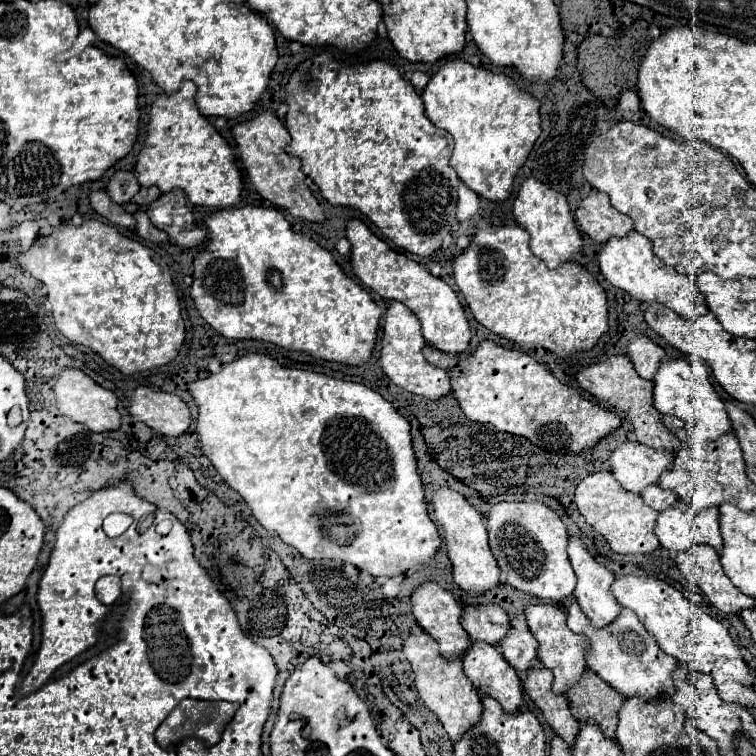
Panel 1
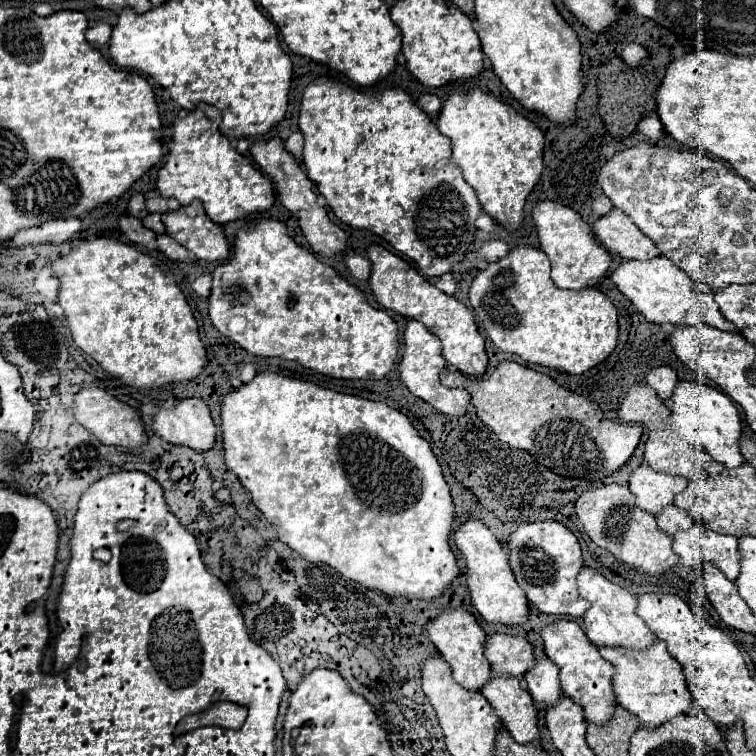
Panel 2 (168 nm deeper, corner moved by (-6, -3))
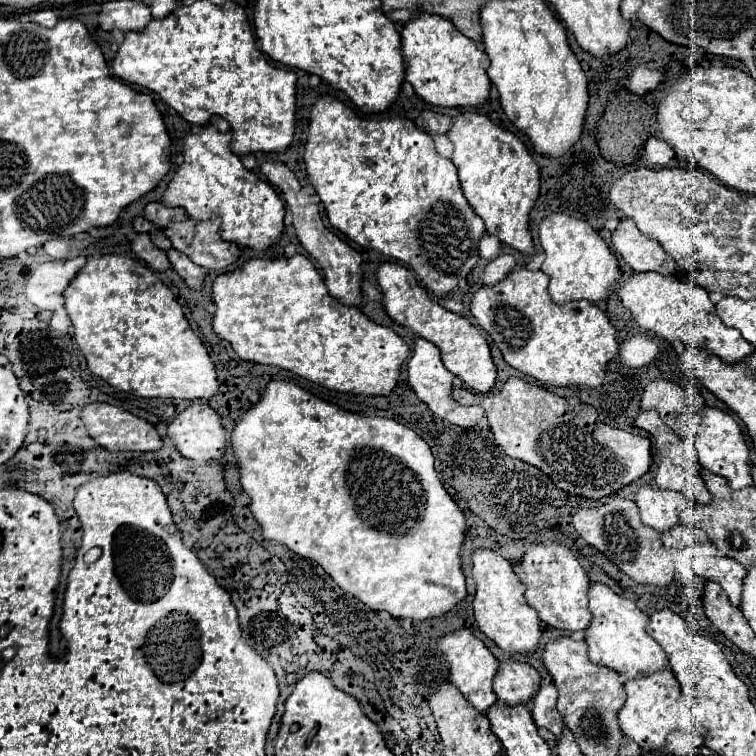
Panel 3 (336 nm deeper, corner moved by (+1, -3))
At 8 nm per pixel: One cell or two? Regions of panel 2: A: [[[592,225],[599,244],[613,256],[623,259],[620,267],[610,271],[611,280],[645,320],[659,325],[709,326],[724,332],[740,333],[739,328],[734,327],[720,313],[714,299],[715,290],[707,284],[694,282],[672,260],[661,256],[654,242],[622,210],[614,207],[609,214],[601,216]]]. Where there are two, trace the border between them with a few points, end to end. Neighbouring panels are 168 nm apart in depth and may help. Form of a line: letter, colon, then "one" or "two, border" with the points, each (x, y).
A: two, border (660, 255), (649, 259), (626, 259), (623, 261)

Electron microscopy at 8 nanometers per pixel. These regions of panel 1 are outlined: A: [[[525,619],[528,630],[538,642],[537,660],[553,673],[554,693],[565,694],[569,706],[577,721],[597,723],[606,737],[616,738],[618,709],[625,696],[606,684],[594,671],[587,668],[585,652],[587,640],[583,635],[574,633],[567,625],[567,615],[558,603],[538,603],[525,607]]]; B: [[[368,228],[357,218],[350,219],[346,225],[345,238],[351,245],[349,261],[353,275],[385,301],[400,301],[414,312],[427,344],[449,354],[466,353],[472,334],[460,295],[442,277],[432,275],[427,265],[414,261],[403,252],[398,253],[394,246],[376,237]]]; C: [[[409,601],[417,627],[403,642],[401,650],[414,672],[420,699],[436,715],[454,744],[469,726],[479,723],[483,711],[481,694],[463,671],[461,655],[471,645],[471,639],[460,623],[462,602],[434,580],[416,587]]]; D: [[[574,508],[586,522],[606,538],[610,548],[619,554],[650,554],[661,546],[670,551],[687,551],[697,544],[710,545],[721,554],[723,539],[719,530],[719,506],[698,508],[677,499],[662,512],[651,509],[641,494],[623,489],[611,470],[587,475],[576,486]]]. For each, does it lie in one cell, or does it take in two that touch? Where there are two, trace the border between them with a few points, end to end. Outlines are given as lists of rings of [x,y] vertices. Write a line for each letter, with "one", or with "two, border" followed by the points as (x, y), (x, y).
A: two, border (587, 668), (580, 674), (579, 679), (565, 691), (565, 694)
B: one
C: two, border (417, 627), (420, 627), (431, 637), (438, 646), (438, 649), (447, 658), (460, 657)
D: two, border (659, 512), (654, 523), (654, 534), (659, 545)

